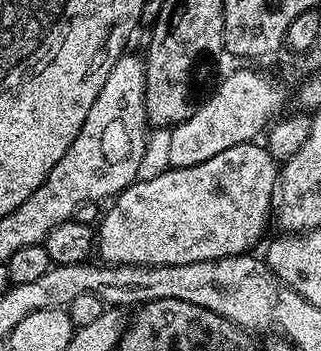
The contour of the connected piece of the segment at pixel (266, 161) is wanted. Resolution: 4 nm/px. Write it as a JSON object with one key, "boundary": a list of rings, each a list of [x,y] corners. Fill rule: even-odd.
{"boundary":[[[247,143],[228,147],[228,151],[220,151],[220,155],[212,155],[212,159],[204,159],[204,163],[196,163],[192,167],[175,169],[166,167],[163,173],[155,177],[139,179],[126,189],[122,190],[117,197],[113,198],[110,210],[101,214],[96,225],[96,253],[101,260],[108,265],[187,265],[197,261],[219,261],[222,257],[235,257],[241,253],[250,253],[253,245],[262,237],[266,224],[272,221],[272,206],[276,201],[276,190],[280,185],[280,165],[273,155],[266,150],[265,144]]]}

